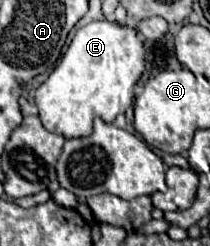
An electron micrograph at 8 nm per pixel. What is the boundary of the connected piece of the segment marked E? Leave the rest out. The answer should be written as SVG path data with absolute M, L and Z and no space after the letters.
M107 19L81 27L61 63L37 89L35 103L47 131L63 137L85 137L93 131L93 117L111 123L133 105L133 87L145 71L145 45L135 27Z

